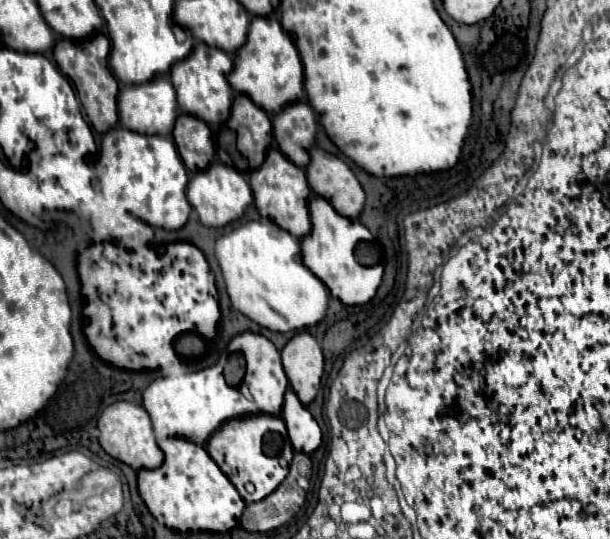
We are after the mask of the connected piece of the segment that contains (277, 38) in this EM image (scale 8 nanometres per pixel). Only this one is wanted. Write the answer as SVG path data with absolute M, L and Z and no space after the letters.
M274 16L252 18L248 40L234 56L234 66L232 72L228 74L228 82L236 92L248 94L248 98L252 98L252 102L256 102L256 106L260 106L268 114L276 114L284 104L302 98L304 94L302 62L292 38L284 32L278 18Z

